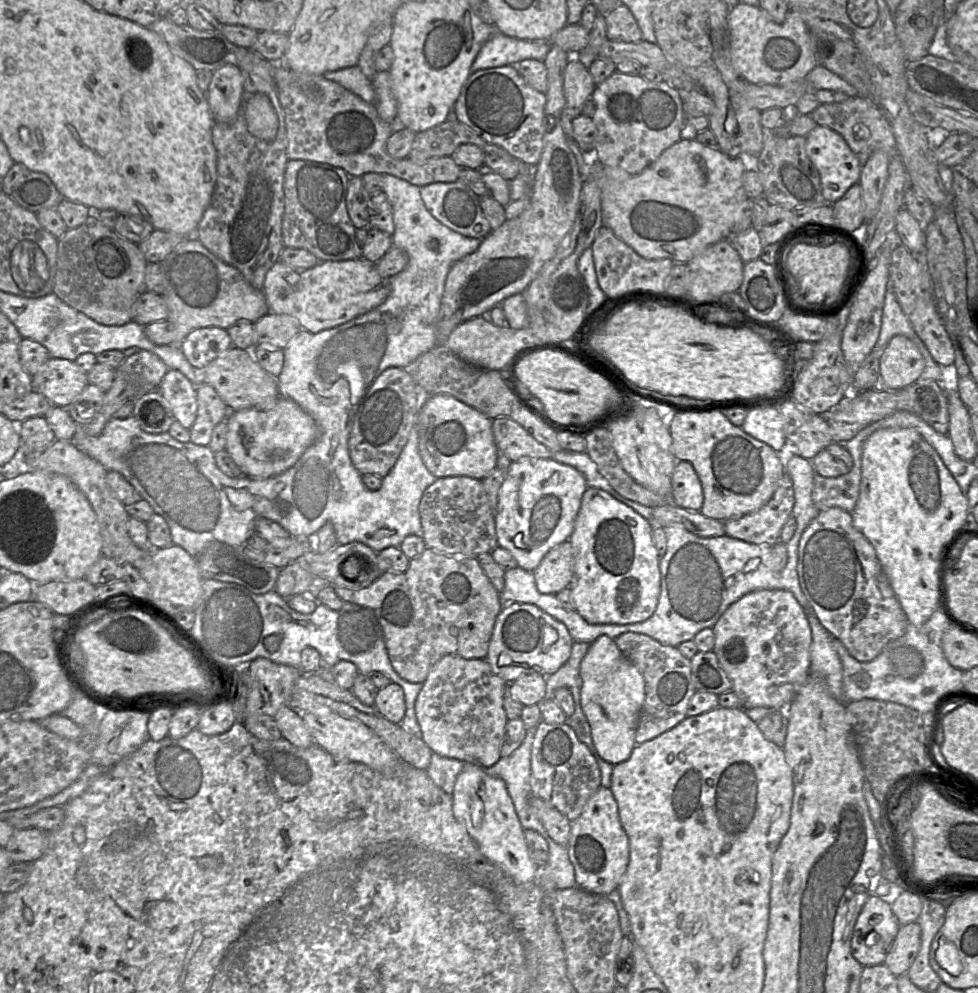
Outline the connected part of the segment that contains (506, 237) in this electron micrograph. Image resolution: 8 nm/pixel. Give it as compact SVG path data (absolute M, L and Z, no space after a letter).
M552 45L544 60L547 69L548 89L544 108L543 151L536 166L528 207L517 217L505 220L501 226L486 236L479 248L457 261L450 269L444 287L441 307L435 322L438 345L445 345L453 330L461 323L487 313L514 294L523 293L537 277L547 261L555 256L562 239L572 229L580 209L580 194L584 182L577 159L568 144L568 137L561 126L561 113L565 107L563 90L564 72L572 55L557 45Z

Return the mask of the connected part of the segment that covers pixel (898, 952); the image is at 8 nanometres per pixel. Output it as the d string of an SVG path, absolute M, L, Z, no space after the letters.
M917 922L901 925L886 955L884 965L894 976L907 974L921 947L921 927Z

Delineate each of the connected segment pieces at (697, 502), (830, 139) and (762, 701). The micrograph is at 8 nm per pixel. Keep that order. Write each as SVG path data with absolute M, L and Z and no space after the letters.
M677 461L671 478L670 502L689 511L700 511L703 489L699 477L688 461Z
M817 125L805 138L806 153L820 175L823 197L829 204L833 204L852 185L859 183L861 165L858 156L850 149L845 139L838 132L827 126Z
M760 589L731 604L712 627L715 652L742 708L786 708L808 680L812 641L807 614L795 596L782 589Z

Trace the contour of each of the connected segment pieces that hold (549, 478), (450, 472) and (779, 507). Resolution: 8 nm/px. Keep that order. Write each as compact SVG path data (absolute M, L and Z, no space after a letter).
M524 456L512 462L495 511L498 545L513 555L518 567L533 572L549 550L569 540L587 488L581 472L555 460Z
M449 394L430 396L418 414L419 451L429 472L437 478L468 476L482 480L489 475L499 455L492 421Z
M785 473L766 505L738 519L723 521L725 535L748 543L774 545L779 541L794 502L793 483Z

